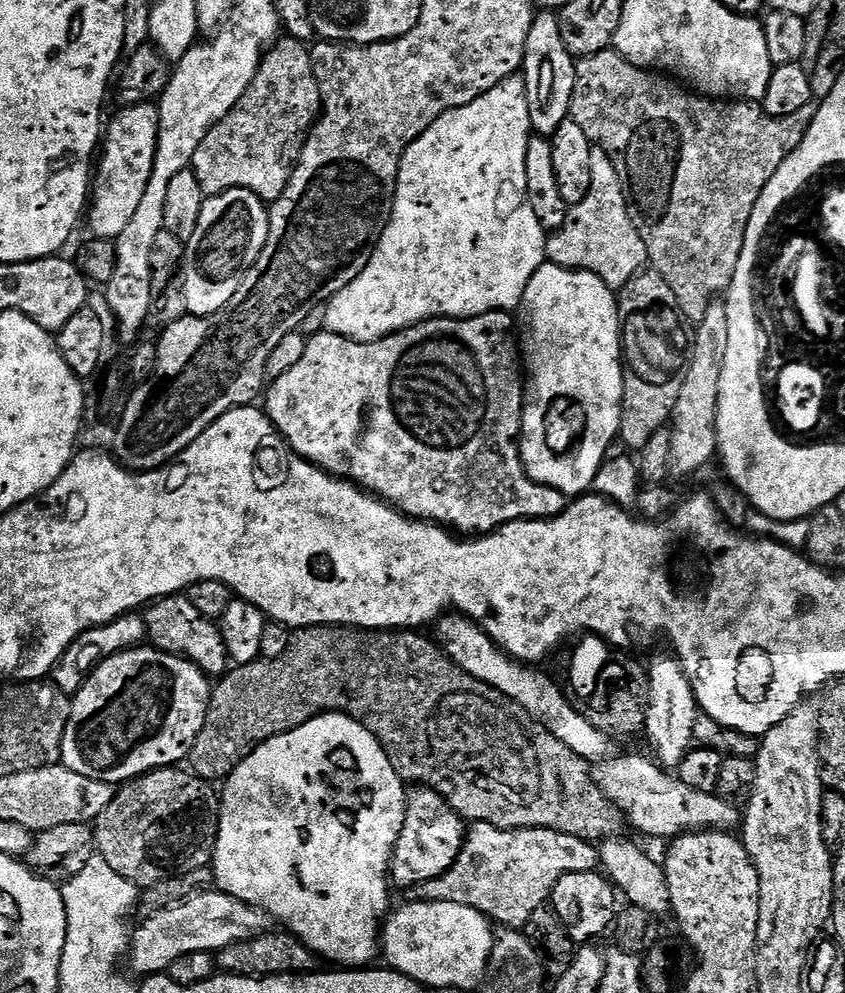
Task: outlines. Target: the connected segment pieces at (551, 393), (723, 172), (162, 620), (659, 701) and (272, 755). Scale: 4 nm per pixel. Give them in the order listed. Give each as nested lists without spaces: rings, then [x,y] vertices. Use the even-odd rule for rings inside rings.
[[[546,262],[530,278],[518,309],[518,344],[526,373],[524,413],[520,422],[520,457],[534,482],[550,486],[576,498],[593,487],[608,447],[620,434],[620,407],[624,401],[622,363],[622,321],[618,296],[613,289],[589,272],[573,272]]]
[[[615,50],[582,56],[575,63],[576,81],[569,106],[570,119],[578,122],[578,127],[586,133],[586,138],[590,138],[593,146],[602,149],[610,158],[610,162],[614,162],[614,170],[618,170],[618,178],[624,187],[628,213],[638,234],[642,234],[642,242],[646,242],[651,267],[662,278],[666,278],[666,286],[670,286],[670,290],[674,290],[674,294],[678,298],[680,315],[684,317],[685,321],[698,322],[714,303],[714,298],[719,297],[716,295],[728,283],[729,287],[736,280],[736,268],[741,264],[740,255],[744,249],[744,239],[749,234],[750,214],[754,214],[754,206],[758,206],[758,198],[762,198],[762,190],[768,185],[770,178],[777,176],[780,169],[789,163],[792,151],[800,145],[802,138],[806,138],[806,130],[810,130],[810,122],[814,122],[820,109],[819,103],[813,102],[802,106],[802,110],[797,110],[794,114],[771,116],[766,114],[763,107],[756,102],[717,102],[712,98],[701,98],[699,95],[685,90],[679,83],[673,82],[655,71],[634,66]]]
[[[187,595],[163,596],[162,599],[147,605],[142,615],[148,631],[146,640],[151,647],[161,648],[175,656],[185,656],[187,660],[197,664],[209,678],[219,678],[230,671],[226,642],[222,642],[219,623],[203,616],[189,602]]]
[[[675,655],[656,656],[648,670],[648,709],[644,719],[644,732],[652,743],[655,759],[665,769],[676,770],[694,748],[692,735],[697,735],[696,716],[698,705],[696,695]]]
[[[323,712],[310,722],[290,730],[286,734],[278,734],[265,744],[259,744],[244,761],[223,781],[219,793],[220,821],[216,831],[216,849],[212,852],[210,867],[215,876],[215,887],[227,896],[238,898],[254,908],[263,909],[273,921],[285,924],[287,931],[296,936],[321,961],[329,960],[329,965],[343,966],[348,970],[360,970],[371,965],[372,960],[382,948],[382,925],[389,915],[388,888],[390,889],[390,869],[392,851],[400,837],[404,825],[404,801],[406,784],[394,770],[390,758],[382,750],[382,746],[354,718],[341,712]]]

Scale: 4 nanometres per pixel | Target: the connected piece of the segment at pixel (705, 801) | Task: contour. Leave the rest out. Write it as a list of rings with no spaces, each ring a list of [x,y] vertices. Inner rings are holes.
[[[618,756],[599,761],[595,765],[596,785],[610,802],[614,802],[614,806],[618,806],[625,821],[631,827],[633,824],[642,835],[675,838],[686,832],[732,832],[741,827],[741,809],[726,802],[715,792],[700,793],[691,789],[675,775],[665,771],[655,759]]]

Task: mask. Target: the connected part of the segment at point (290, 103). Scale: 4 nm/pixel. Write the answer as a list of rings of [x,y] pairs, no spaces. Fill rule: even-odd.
[[[291,38],[277,39],[275,45],[263,53],[260,69],[256,71],[254,82],[250,82],[244,97],[236,103],[234,110],[230,110],[230,114],[226,114],[226,118],[210,129],[206,138],[202,138],[198,150],[194,150],[191,170],[197,176],[205,197],[241,188],[250,190],[260,200],[275,202],[286,190],[302,146],[321,111],[320,87],[314,74],[309,45]]]

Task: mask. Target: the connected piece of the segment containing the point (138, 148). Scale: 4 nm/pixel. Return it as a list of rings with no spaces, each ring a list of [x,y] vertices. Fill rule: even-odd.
[[[155,103],[130,104],[119,110],[121,112],[112,121],[107,121],[102,136],[102,147],[90,185],[90,207],[86,212],[86,224],[92,227],[91,235],[101,240],[115,240],[122,230],[126,230],[130,218],[134,218],[146,194],[146,186],[150,186],[158,146],[160,109]]]

